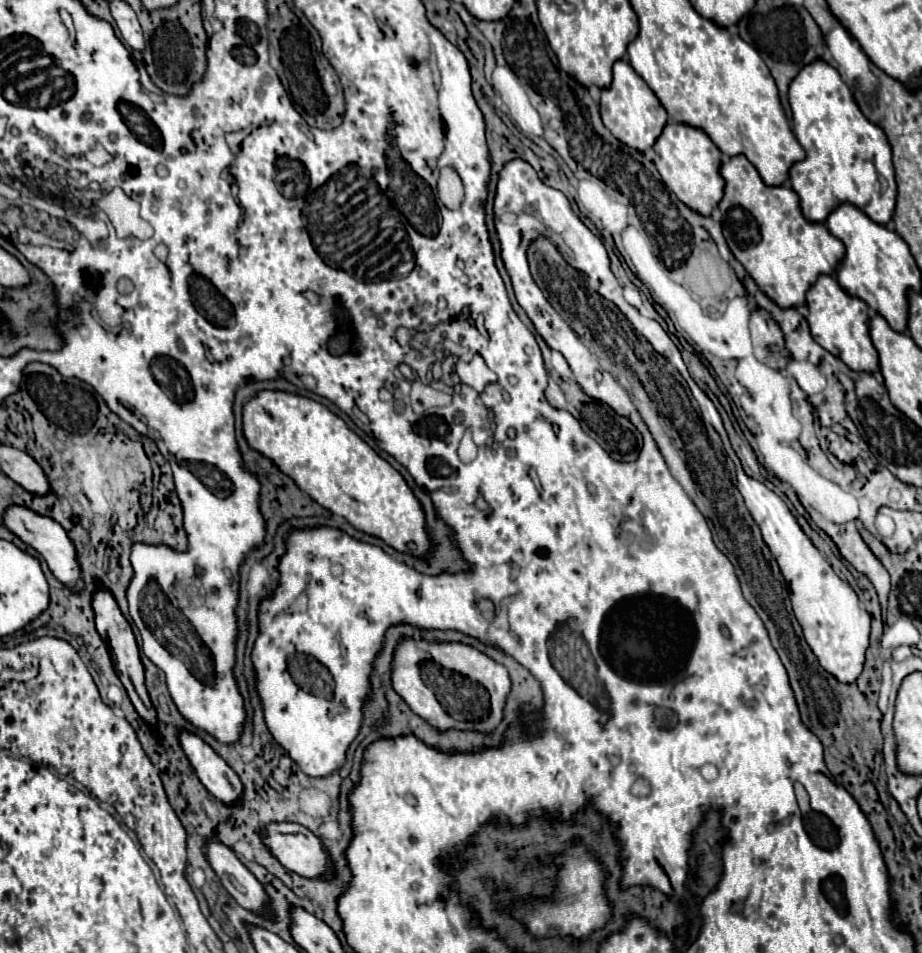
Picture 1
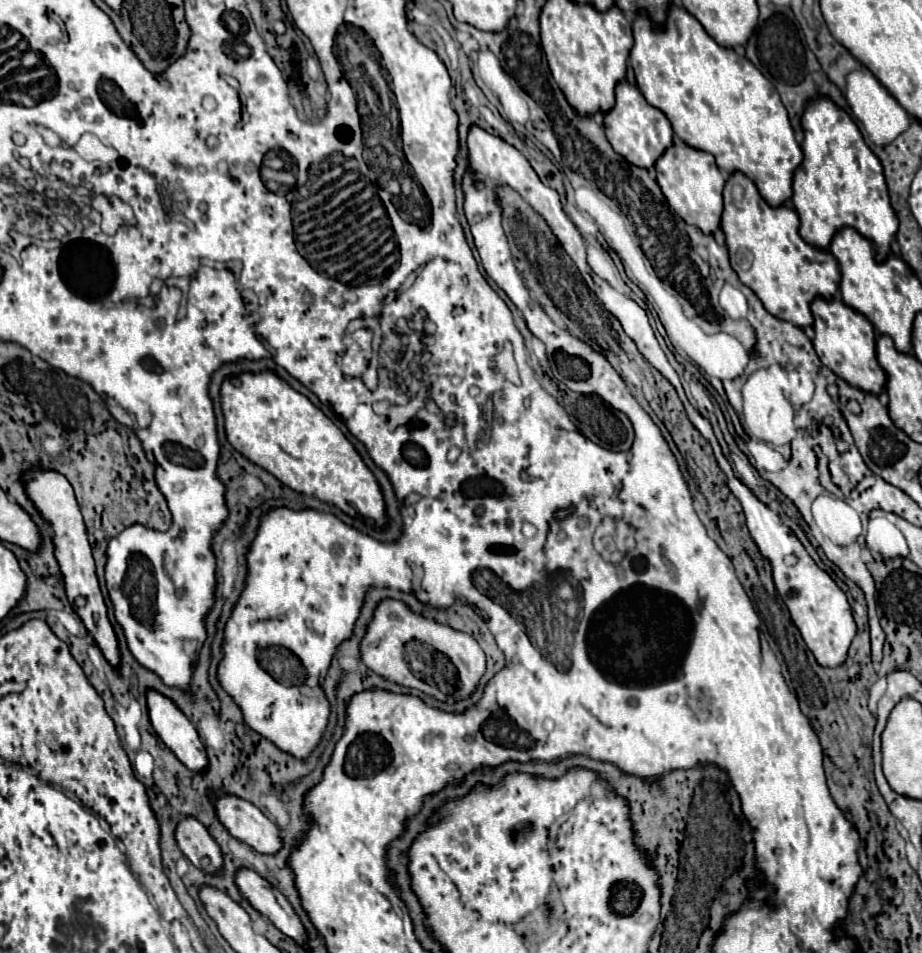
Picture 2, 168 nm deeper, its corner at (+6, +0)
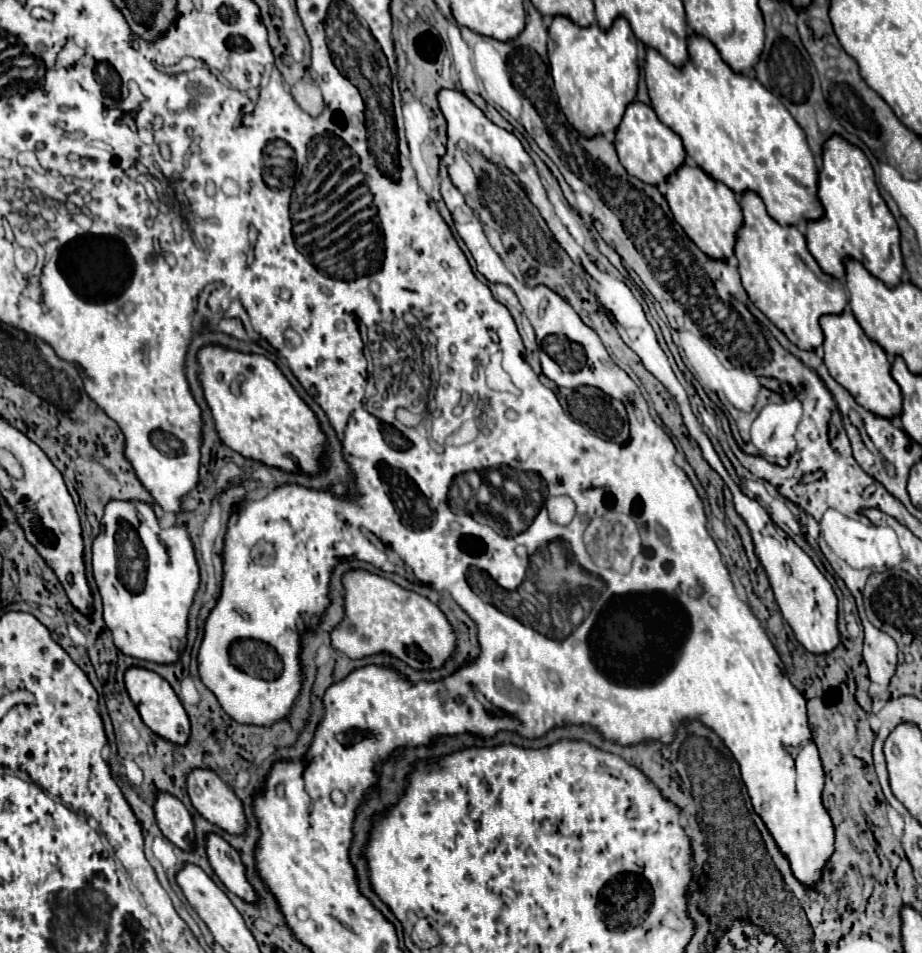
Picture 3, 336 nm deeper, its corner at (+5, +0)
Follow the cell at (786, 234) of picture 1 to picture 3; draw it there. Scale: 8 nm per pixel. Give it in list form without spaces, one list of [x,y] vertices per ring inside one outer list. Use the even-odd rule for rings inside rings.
[[[754,192],[740,196],[744,226],[738,230],[736,258],[744,290],[752,304],[764,312],[776,328],[800,350],[816,350],[824,342],[820,316],[842,314],[848,304],[848,292],[842,280],[820,270],[806,248],[806,238],[796,226],[780,226],[766,212],[764,202]]]

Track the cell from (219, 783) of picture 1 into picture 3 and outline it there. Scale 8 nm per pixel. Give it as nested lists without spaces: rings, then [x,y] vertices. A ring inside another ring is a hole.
[[[132,666],[124,674],[124,686],[126,686],[126,692],[128,692],[130,700],[136,704],[142,722],[152,732],[156,732],[158,736],[162,736],[162,738],[166,738],[170,742],[178,742],[178,744],[184,744],[188,740],[188,736],[190,736],[190,720],[188,720],[188,714],[184,712],[182,702],[178,700],[178,696],[172,690],[172,686],[162,676],[158,676],[152,670]]]

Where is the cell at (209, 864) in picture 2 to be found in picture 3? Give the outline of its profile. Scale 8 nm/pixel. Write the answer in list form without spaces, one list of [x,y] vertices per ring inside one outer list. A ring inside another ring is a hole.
[[[156,792],[154,802],[156,824],[162,834],[182,850],[192,850],[194,840],[194,824],[186,806],[168,792]]]

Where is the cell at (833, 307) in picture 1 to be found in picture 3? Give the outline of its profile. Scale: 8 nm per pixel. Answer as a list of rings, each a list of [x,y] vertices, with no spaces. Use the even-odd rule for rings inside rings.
[[[844,312],[840,316],[822,316],[820,326],[824,330],[824,364],[830,376],[844,386],[850,396],[868,412],[878,418],[892,418],[902,414],[902,392],[890,374],[888,354],[874,344],[860,328],[854,314]]]

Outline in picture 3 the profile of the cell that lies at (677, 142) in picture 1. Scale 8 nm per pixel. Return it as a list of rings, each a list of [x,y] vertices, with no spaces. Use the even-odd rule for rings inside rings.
[[[684,164],[666,182],[666,200],[674,214],[674,220],[682,226],[688,238],[712,260],[728,260],[734,254],[736,234],[742,228],[742,208],[736,194],[722,182],[712,180],[702,168]]]

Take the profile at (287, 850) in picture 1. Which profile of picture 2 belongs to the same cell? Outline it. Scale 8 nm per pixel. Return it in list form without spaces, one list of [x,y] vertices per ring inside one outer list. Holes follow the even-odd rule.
[[[217,798],[217,816],[229,834],[261,854],[277,854],[283,848],[283,838],[257,806],[241,798]]]

